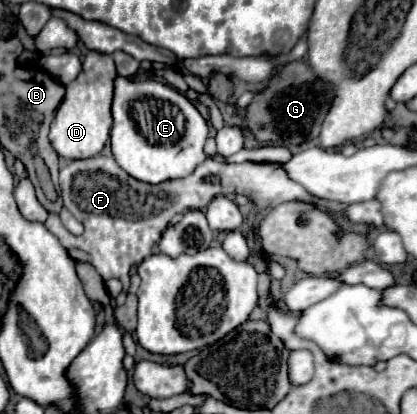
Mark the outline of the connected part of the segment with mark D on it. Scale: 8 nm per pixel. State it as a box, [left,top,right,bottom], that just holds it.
[49,51,117,161]

